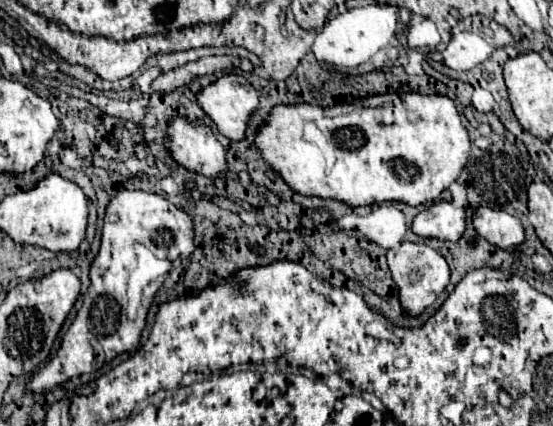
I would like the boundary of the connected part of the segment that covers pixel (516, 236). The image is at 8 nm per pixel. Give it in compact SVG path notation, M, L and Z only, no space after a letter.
M478 207L472 217L474 229L492 245L508 249L524 241L524 227L518 217L490 207Z

